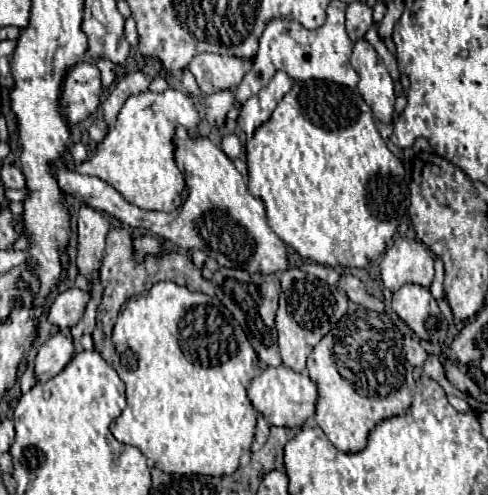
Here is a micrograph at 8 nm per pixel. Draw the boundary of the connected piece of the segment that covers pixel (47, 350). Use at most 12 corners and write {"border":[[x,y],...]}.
{"border":[[56,334],[34,360],[38,382],[54,378],[74,356],[68,336]]}

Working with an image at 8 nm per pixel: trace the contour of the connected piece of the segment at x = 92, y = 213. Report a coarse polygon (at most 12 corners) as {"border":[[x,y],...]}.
{"border":[[82,206],[76,266],[92,286],[100,270],[110,224],[102,212]]}

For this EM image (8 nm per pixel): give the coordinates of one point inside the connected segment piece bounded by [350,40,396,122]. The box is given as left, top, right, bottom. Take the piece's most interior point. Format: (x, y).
(375, 85)

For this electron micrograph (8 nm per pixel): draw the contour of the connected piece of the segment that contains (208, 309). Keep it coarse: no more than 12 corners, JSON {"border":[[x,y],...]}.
{"border":[[130,298],[110,424],[162,472],[226,476],[260,372],[230,310]]}

